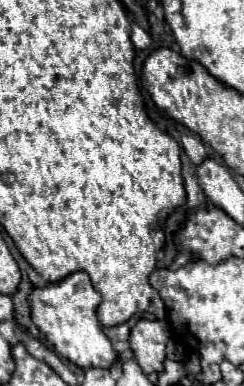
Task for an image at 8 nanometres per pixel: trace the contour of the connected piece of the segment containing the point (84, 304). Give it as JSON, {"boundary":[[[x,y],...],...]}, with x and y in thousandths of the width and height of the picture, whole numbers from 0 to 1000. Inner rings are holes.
{"boundary":[[[311,702],[246,728],[189,733],[180,744],[139,744],[115,785],[139,842],[164,852],[164,863],[246,925],[295,935],[320,951],[443,956],[475,930],[475,909],[459,904],[451,878],[418,863],[418,842],[393,826],[393,795],[410,775],[418,769],[377,744],[361,707]]]}

